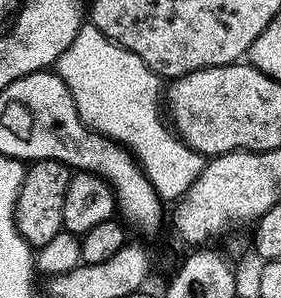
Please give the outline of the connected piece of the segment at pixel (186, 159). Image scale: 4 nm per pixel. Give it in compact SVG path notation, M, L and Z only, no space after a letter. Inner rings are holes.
M83 25L83 27L76 33L72 45L68 45L66 52L58 58L56 74L68 85L68 89L76 101L78 116L82 118L84 125L89 127L91 131L99 131L101 135L106 135L109 139L116 140L116 142L121 143L127 151L132 152L134 158L137 159L138 164L140 164L143 171L145 171L148 181L152 181L156 193L163 201L170 201L170 199L171 201L177 201L181 199L184 192L196 181L196 177L200 177L200 173L204 166L204 156L198 151L193 151L183 139L179 139L177 134L172 130L171 124L164 118L164 103L160 98L160 87L158 91L158 83L160 83L159 76L155 75L152 69L148 69L148 65L144 61L140 61L140 57L136 57L136 53L124 49L118 43L113 43L107 35L100 33L100 29L96 29L93 25Z

